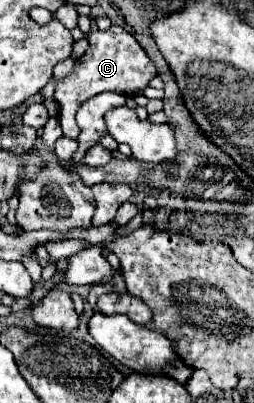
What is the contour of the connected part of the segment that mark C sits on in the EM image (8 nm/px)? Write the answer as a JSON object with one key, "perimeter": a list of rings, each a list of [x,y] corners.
{"perimeter":[[[113,25],[107,31],[97,29],[97,31],[91,31],[87,39],[89,39],[87,53],[75,63],[73,71],[63,81],[55,83],[55,99],[59,103],[59,121],[61,121],[65,137],[73,137],[73,139],[77,139],[81,133],[75,119],[81,103],[105,91],[113,91],[121,95],[141,93],[145,87],[149,87],[149,81],[159,75],[155,63],[149,59],[145,49],[123,27]]]}

